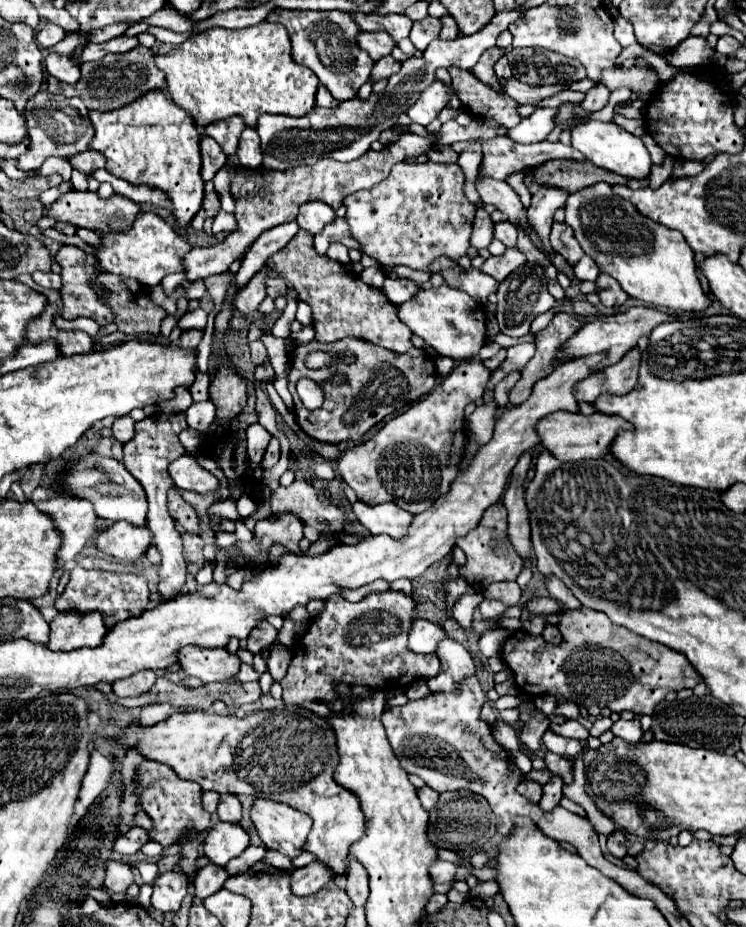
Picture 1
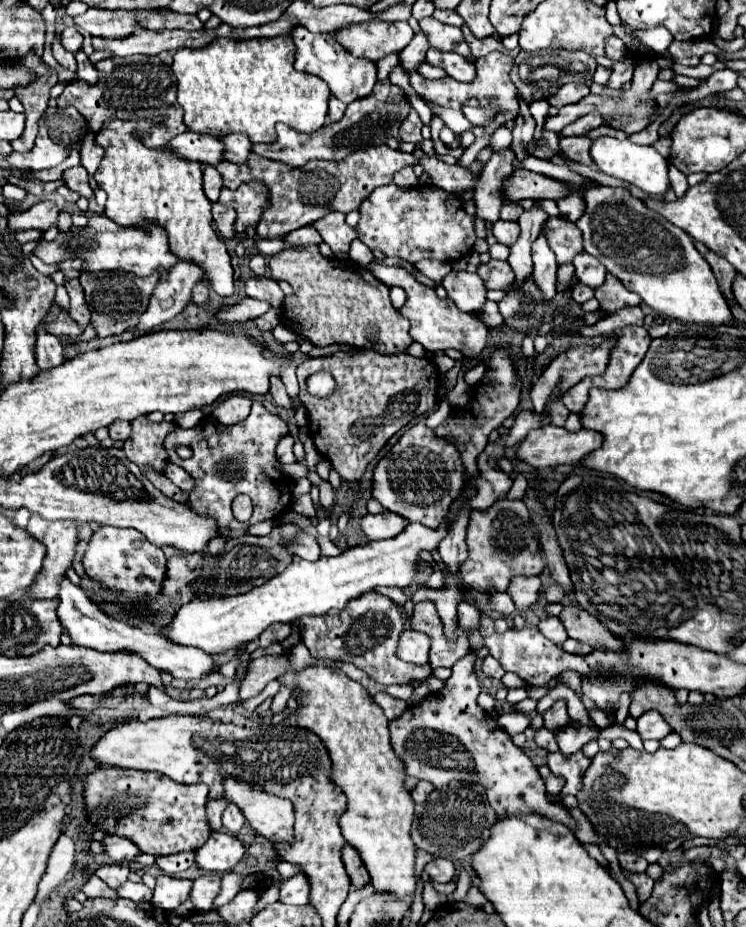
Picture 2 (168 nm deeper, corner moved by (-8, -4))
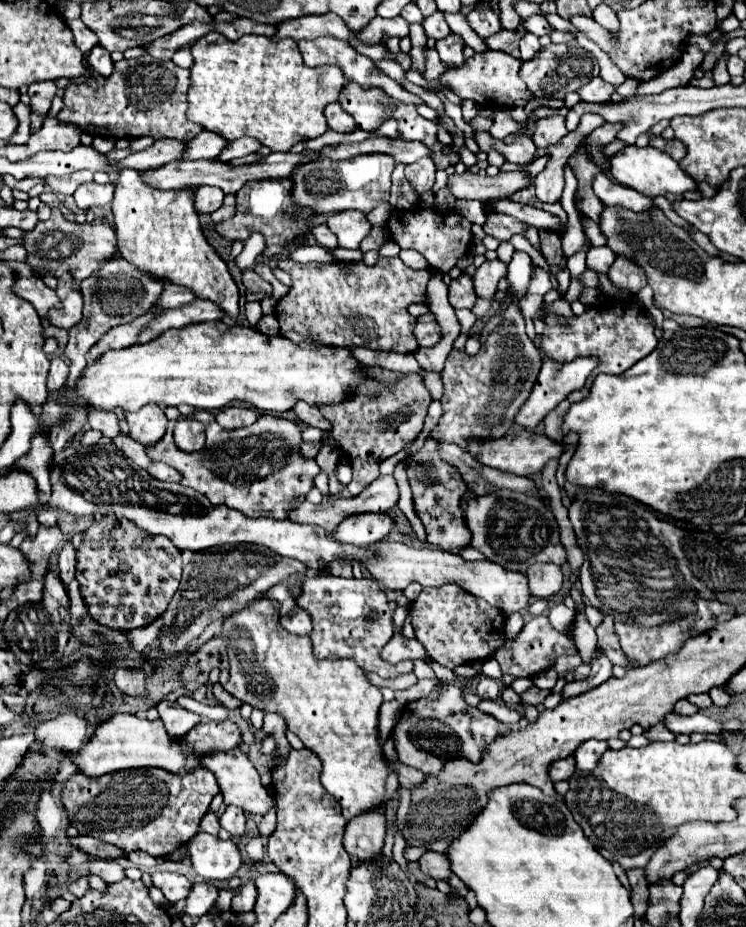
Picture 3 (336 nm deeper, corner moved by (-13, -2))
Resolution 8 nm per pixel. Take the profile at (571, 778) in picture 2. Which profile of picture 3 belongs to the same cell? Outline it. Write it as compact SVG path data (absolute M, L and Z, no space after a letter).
M589 741L589 743L583 743L577 753L575 753L575 759L577 759L577 769L595 769L597 761L601 759L601 755L609 749L607 743L601 743L601 741Z

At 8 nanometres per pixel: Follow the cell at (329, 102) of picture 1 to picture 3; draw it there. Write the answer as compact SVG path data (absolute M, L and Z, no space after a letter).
M331 103L329 107L325 107L325 117L329 127L337 133L353 133L357 129L357 125L353 123L353 117L345 113L339 103Z

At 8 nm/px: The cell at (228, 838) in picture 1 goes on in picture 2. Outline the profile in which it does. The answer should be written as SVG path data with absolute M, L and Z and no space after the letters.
M212 831L210 839L196 851L196 865L208 873L230 871L246 853L240 839L224 831Z

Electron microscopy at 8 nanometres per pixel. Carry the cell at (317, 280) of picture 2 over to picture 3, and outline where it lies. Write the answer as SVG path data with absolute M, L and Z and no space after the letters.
M379 257L373 267L365 263L297 263L293 259L281 259L279 269L291 275L291 289L285 297L281 297L275 305L275 317L281 325L281 335L301 343L305 339L315 339L321 345L337 345L337 347L369 347L381 351L395 353L413 353L419 349L417 339L413 337L415 317L409 315L407 307L411 303L423 303L425 287L431 277L431 271L415 271L401 263L399 257L387 259Z

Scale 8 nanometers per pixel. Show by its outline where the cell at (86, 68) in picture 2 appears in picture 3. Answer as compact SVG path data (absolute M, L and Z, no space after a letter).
M95 45L95 47L91 49L91 53L87 55L87 61L89 61L89 65L91 65L97 73L101 73L101 75L105 75L105 77L109 77L109 75L113 73L111 53L105 51L105 49L99 47L99 45Z

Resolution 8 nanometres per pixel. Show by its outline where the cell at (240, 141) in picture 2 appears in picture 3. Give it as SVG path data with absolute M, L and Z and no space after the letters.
M203 129L197 137L193 137L187 143L187 147L183 151L183 159L189 159L189 161L215 159L219 155L219 151L223 151L223 149L225 149L225 139Z

